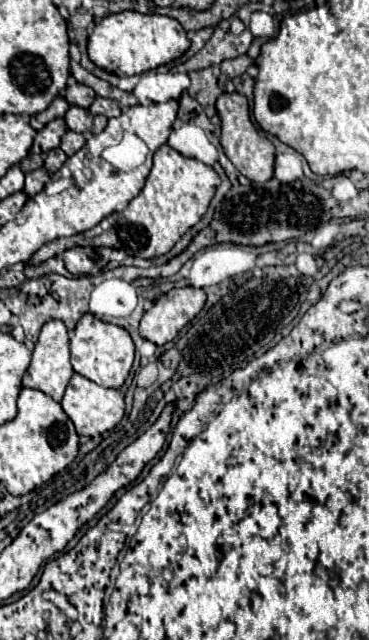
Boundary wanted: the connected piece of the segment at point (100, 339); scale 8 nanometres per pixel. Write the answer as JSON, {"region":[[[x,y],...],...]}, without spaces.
{"region":[[[85,314],[77,322],[73,336],[71,336],[73,370],[105,388],[121,388],[123,386],[123,382],[133,366],[133,352],[135,352],[133,340],[125,328],[97,320],[91,314]]]}

